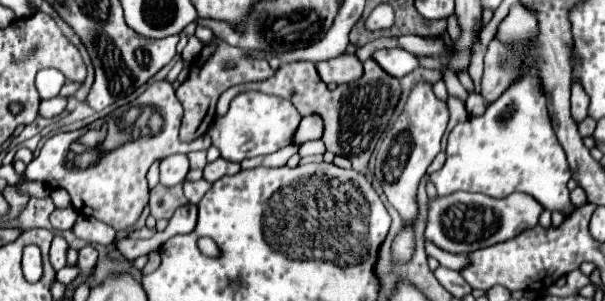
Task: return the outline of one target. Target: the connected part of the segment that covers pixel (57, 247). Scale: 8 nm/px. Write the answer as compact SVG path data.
M54 236L52 246L50 246L50 262L52 262L52 266L56 270L60 270L60 268L66 266L66 248L68 248L66 240L60 238L60 236Z

